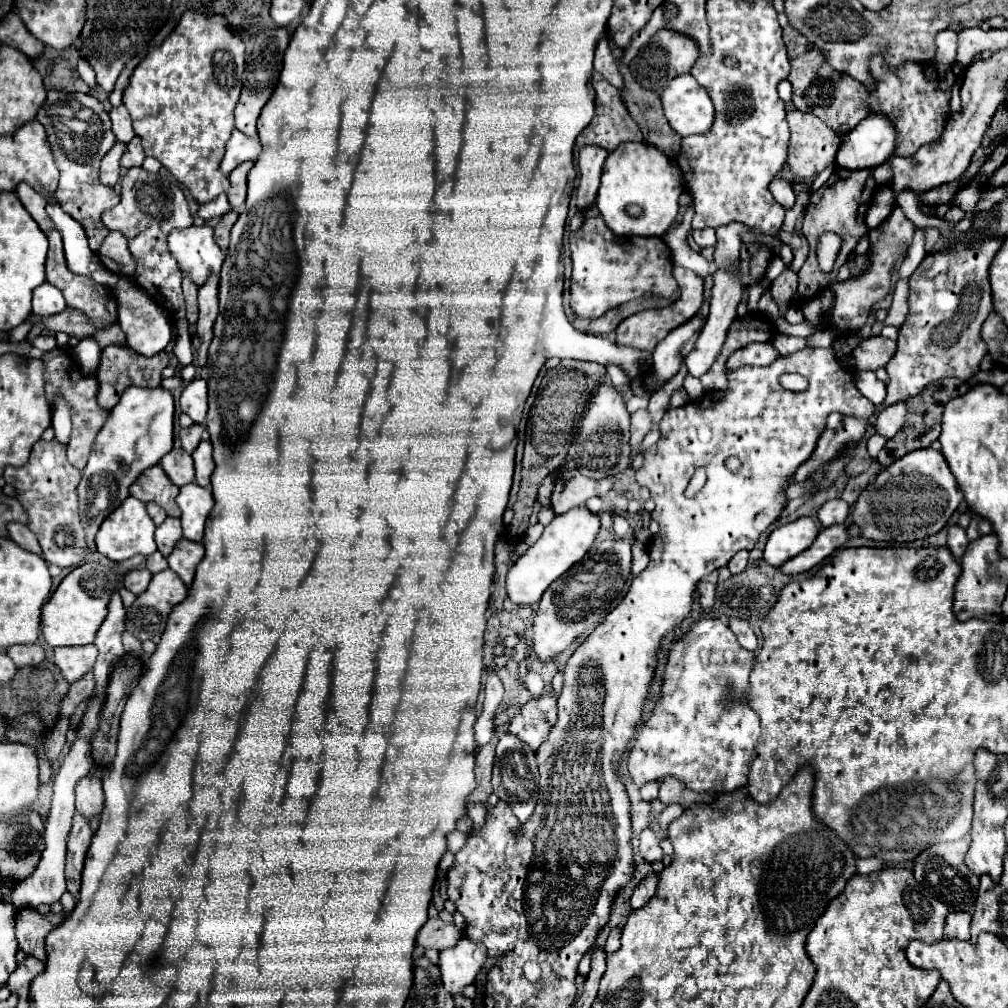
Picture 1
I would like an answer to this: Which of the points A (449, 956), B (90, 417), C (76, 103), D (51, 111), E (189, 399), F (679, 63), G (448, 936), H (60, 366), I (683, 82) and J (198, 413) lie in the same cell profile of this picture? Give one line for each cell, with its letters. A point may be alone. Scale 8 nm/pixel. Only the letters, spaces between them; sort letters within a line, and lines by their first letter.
A
B H
C D
E J
F
G
I

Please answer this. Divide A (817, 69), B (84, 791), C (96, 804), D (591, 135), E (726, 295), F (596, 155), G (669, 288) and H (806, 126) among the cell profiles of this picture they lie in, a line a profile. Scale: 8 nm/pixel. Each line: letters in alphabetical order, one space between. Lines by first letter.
A
B C
D
E
F
G
H

